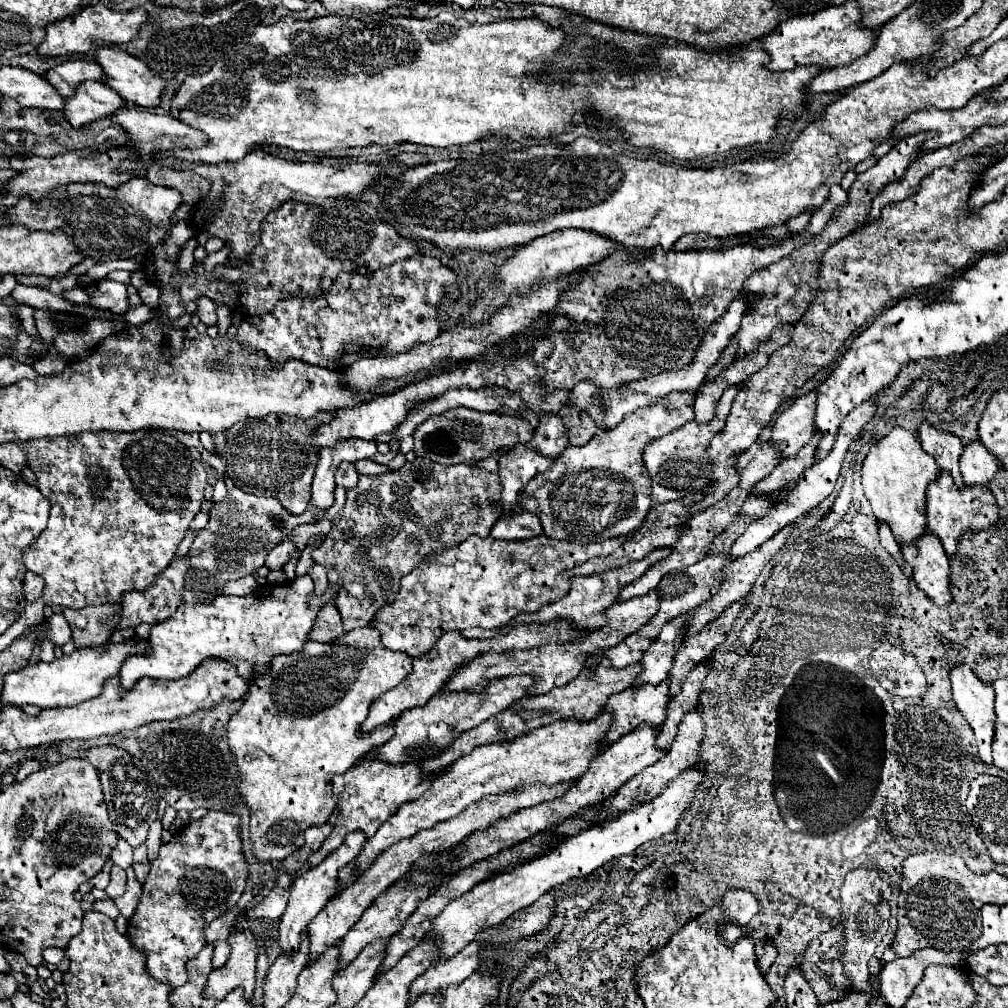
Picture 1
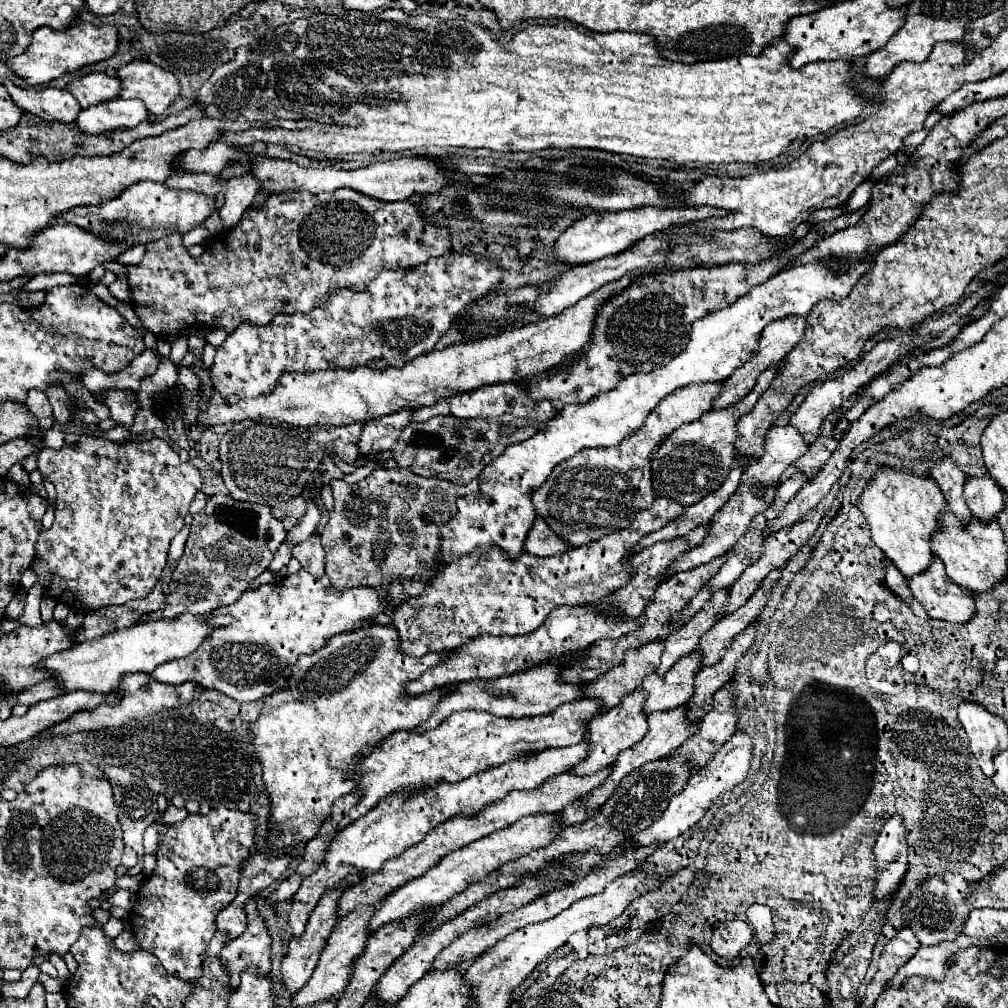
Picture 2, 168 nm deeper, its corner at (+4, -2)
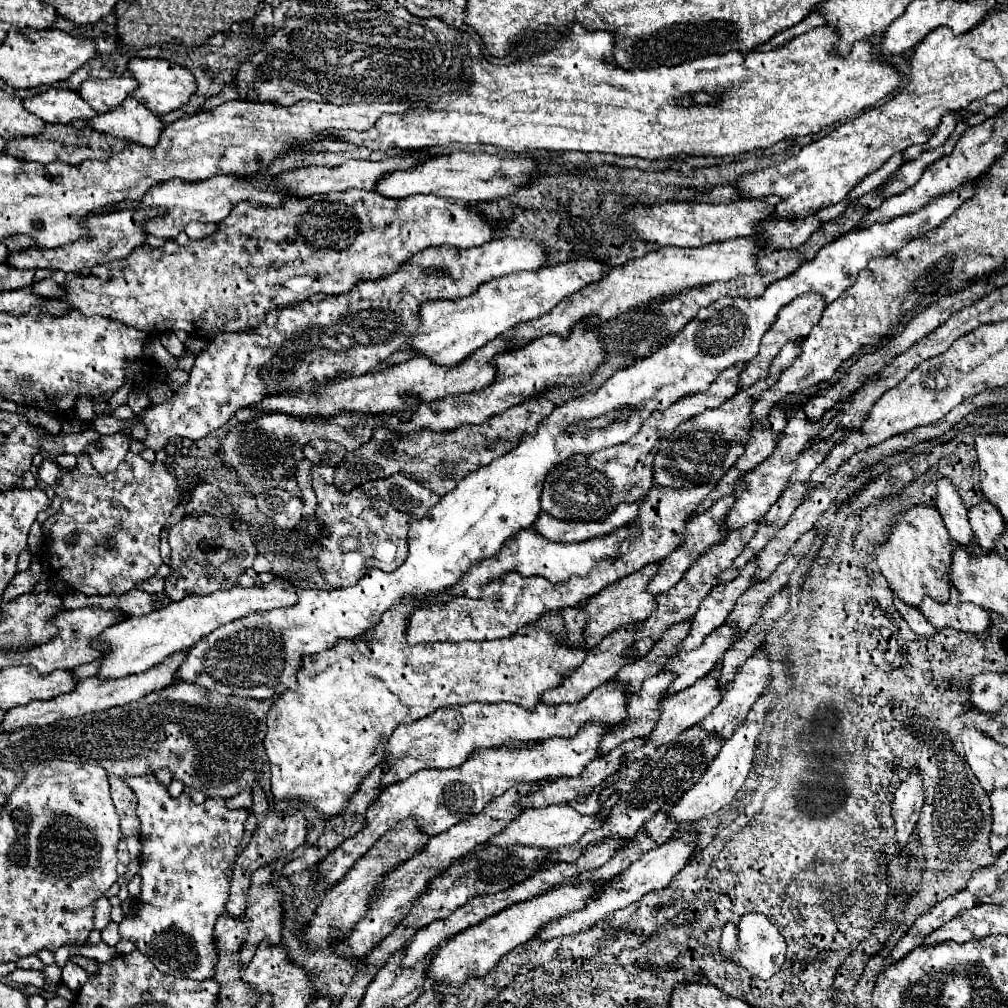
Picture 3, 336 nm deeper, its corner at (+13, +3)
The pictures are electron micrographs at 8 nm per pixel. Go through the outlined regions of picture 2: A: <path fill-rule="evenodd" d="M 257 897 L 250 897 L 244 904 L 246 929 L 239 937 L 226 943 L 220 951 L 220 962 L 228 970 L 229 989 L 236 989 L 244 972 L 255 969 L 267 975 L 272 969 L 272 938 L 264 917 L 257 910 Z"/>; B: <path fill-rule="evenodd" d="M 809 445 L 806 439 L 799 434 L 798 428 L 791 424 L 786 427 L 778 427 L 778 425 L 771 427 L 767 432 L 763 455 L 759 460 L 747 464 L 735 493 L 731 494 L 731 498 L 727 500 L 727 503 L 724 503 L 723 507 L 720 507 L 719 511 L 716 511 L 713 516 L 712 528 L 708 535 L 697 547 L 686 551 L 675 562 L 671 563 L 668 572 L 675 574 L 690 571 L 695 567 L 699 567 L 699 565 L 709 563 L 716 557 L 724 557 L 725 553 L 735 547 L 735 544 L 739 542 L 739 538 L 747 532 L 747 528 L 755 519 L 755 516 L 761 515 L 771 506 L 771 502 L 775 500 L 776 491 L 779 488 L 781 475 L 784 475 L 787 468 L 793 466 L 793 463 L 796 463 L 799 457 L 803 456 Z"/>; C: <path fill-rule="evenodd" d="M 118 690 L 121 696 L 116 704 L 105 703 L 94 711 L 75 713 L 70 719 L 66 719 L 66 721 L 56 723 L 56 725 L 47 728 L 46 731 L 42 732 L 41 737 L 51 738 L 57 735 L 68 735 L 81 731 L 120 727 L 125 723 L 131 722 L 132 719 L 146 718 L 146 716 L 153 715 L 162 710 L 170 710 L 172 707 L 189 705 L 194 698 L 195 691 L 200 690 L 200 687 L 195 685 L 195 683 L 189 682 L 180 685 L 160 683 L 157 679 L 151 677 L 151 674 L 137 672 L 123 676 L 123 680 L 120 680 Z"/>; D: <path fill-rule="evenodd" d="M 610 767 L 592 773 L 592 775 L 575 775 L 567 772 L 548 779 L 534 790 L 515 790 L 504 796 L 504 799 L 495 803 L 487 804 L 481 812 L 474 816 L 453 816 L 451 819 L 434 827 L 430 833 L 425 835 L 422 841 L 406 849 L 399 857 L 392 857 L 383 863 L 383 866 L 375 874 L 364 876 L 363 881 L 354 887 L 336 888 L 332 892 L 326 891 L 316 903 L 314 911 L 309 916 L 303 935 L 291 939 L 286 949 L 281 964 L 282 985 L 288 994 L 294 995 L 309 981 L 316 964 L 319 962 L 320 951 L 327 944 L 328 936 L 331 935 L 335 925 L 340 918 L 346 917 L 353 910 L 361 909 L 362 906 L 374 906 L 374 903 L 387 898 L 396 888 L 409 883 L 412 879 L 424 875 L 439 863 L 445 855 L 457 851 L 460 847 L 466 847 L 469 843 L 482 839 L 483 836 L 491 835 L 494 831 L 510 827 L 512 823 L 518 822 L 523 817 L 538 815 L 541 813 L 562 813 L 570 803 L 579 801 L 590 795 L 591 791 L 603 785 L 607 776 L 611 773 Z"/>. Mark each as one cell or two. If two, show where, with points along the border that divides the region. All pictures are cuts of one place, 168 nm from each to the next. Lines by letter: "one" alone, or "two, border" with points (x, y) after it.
A: one
B: one
C: one
D: two, border (344, 889), (339, 897), (339, 904), (336, 909), (338, 919)

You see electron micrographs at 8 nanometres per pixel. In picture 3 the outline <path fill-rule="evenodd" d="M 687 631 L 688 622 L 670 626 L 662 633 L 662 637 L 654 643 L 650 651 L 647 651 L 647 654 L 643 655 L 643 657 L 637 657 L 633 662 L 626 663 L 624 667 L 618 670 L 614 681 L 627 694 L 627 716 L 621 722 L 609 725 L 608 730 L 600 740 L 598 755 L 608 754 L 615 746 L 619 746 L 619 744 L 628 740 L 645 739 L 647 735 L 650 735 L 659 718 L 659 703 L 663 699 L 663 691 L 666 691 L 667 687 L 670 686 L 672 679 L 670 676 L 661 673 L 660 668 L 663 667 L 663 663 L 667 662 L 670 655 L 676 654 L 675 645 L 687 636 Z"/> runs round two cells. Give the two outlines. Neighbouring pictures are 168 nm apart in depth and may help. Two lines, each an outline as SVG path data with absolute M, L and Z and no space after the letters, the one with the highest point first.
M688 622L670 626L662 633L654 646L643 657L637 657L633 662L626 663L618 670L614 681L627 695L635 694L642 688L645 678L659 674L663 663L670 655L675 655L675 645L687 636Z
M659 672L645 678L642 688L635 694L627 695L626 718L609 725L600 740L598 755L608 754L615 746L628 740L646 738L659 718L659 703L663 691L670 686L671 677Z

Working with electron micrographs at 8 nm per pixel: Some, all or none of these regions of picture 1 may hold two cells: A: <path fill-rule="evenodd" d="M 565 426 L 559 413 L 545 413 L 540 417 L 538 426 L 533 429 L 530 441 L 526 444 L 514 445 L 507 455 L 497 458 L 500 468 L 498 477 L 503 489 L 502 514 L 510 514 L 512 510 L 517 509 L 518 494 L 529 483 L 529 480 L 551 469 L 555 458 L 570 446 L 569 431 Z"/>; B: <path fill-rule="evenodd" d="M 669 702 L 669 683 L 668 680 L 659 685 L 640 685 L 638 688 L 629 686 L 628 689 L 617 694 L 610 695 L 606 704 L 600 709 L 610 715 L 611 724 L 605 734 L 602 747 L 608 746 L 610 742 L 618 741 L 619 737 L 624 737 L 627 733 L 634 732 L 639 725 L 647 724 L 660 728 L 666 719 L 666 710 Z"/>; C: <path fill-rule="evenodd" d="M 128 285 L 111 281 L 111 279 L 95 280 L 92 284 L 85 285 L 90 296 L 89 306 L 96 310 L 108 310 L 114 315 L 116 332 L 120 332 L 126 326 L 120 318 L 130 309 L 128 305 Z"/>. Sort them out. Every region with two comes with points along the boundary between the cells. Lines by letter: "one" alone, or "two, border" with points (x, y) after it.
A: two, border (525, 444), (544, 456), (554, 458)
B: one
C: one

